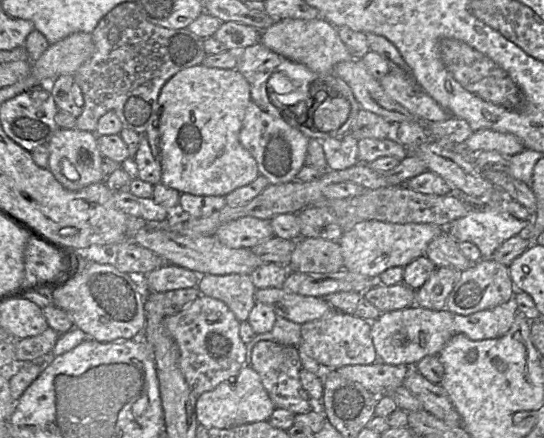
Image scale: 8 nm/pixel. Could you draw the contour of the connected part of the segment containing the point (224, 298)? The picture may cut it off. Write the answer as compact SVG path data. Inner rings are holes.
M203 274L196 287L200 294L225 303L239 322L248 319L256 303L257 289L249 274Z

